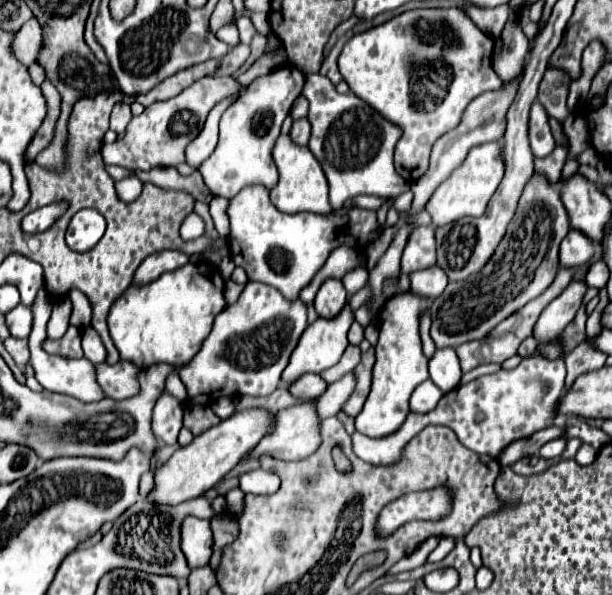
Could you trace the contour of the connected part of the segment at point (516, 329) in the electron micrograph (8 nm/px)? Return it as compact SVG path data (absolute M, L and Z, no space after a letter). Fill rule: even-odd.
M561 270L561 272L555 276L553 286L549 286L549 290L545 290L545 294L541 294L541 298L535 298L533 302L529 302L529 306L523 306L521 310L517 310L517 314L513 314L513 318L507 318L505 322L501 322L501 324L499 324L493 332L489 332L485 338L481 338L481 340L477 340L477 342L465 342L465 344L457 346L455 352L457 352L457 356L459 356L461 370L463 370L463 372L469 372L469 370L473 370L473 368L477 368L477 366L481 366L481 364L493 364L493 362L495 362L495 364L501 364L501 362L505 362L507 358L515 356L519 344L521 344L527 336L533 334L533 326L535 326L539 314L543 312L543 308L567 288L567 284L571 282L571 276L573 276L573 270Z

